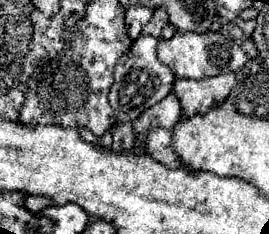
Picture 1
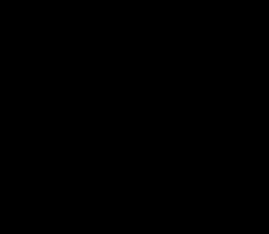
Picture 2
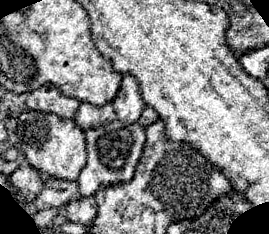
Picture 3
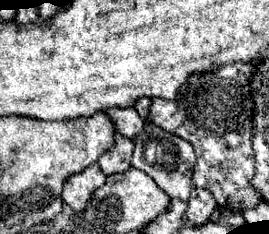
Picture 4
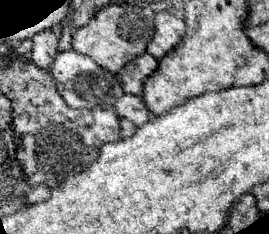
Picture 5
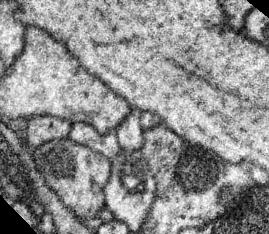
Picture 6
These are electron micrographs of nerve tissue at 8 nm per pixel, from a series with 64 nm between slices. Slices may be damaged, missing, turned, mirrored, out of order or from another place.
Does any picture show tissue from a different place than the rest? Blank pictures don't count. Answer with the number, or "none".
none

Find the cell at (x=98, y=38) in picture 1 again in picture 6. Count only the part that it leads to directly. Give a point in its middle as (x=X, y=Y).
(x=195, y=188)

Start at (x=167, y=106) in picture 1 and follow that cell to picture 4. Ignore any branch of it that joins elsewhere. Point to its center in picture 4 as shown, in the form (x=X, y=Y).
(x=117, y=161)

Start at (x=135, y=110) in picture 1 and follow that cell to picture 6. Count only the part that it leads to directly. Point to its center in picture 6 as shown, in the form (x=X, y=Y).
(x=129, y=194)

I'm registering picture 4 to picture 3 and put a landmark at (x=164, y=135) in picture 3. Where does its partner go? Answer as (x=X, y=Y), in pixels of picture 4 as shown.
(x=164, y=99)

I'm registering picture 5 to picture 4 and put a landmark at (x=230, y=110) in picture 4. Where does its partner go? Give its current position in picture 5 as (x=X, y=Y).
(x=44, y=150)

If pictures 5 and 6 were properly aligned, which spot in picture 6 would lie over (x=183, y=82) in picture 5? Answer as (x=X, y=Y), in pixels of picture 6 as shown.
(x=81, y=90)

